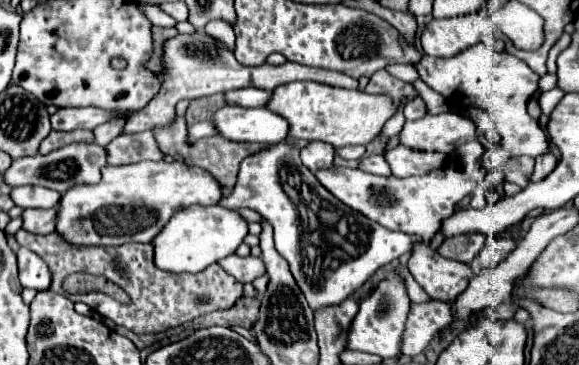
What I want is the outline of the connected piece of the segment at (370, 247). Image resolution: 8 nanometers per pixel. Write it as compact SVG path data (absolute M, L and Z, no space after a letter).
M286 138L282 144L244 158L240 164L244 174L238 174L234 192L222 198L218 206L252 208L272 224L276 250L288 260L302 294L310 308L316 310L320 306L340 304L352 296L380 266L406 254L412 242L420 238L388 230L334 198L300 162L300 148L306 144Z

